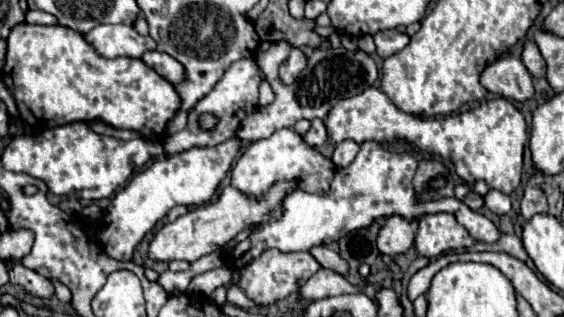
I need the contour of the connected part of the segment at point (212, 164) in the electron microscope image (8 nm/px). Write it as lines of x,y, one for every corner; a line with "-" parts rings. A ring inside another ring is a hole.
232,137
216,147
192,147
176,155
168,155
164,161
156,161
150,167
142,169
132,177
124,191
116,193
108,209
104,211
102,221
96,227
96,235
104,251
118,261
132,261
132,253
142,237
152,231
152,227
176,205
202,205
212,199
220,181
232,167
234,157
238,155
242,141

